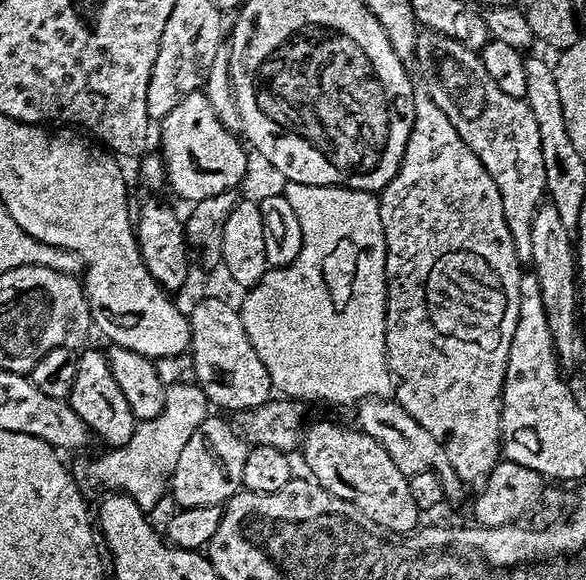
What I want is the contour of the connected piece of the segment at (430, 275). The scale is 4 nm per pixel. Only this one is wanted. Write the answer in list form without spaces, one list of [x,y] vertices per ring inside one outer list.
[[[425,91],[414,94],[415,118],[411,124],[409,143],[403,152],[403,158],[399,164],[399,173],[378,194],[379,214],[381,215],[381,227],[387,244],[387,258],[385,259],[385,271],[387,272],[387,322],[385,323],[385,347],[387,348],[387,367],[391,370],[392,378],[397,382],[393,393],[399,405],[429,431],[437,443],[445,451],[445,459],[457,471],[457,475],[464,483],[471,481],[482,482],[487,478],[494,467],[501,460],[501,425],[499,423],[499,407],[503,395],[503,380],[505,379],[505,367],[509,363],[509,347],[511,337],[517,327],[517,315],[519,314],[519,278],[521,276],[521,262],[513,235],[509,231],[509,223],[505,223],[505,207],[501,207],[501,191],[497,191],[497,183],[485,171],[481,159],[473,155],[470,147],[463,142],[461,135],[457,135],[457,127],[445,119],[445,111],[429,99]]]

